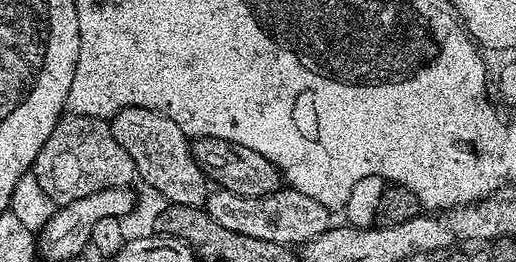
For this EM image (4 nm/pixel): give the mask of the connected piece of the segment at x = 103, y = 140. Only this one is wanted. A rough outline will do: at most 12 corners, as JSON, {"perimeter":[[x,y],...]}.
{"perimeter":[[75,113],[31,173],[57,206],[129,186],[131,156],[109,122]]}

